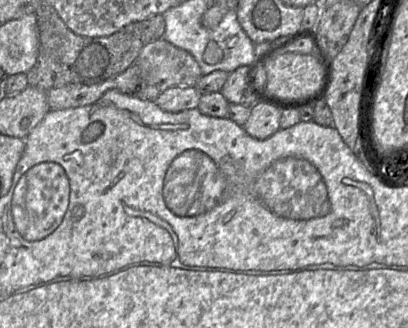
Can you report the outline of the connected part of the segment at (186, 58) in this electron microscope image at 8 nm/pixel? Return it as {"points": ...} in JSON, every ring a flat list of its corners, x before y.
{"points":[[163,38,145,43,134,64,139,66,142,78,136,95,144,100,154,101,160,93,171,87,195,86,202,76,198,62,188,51,177,48]]}

